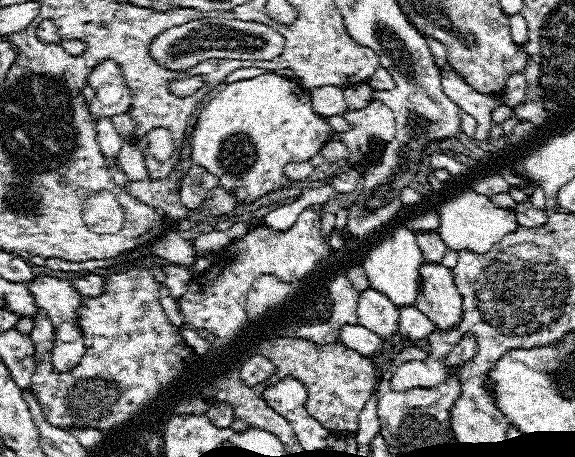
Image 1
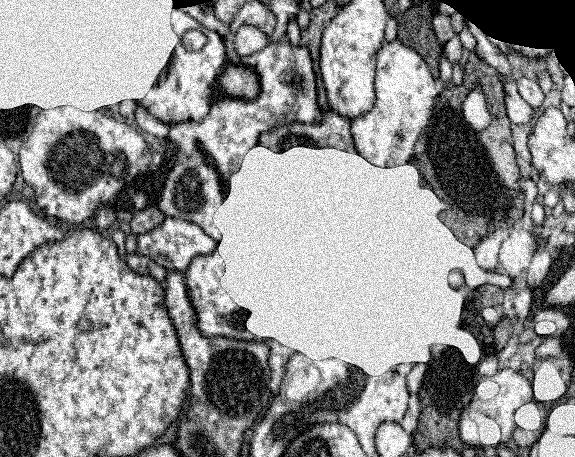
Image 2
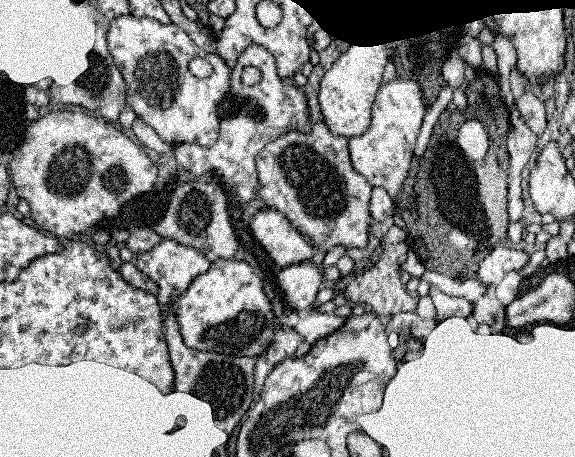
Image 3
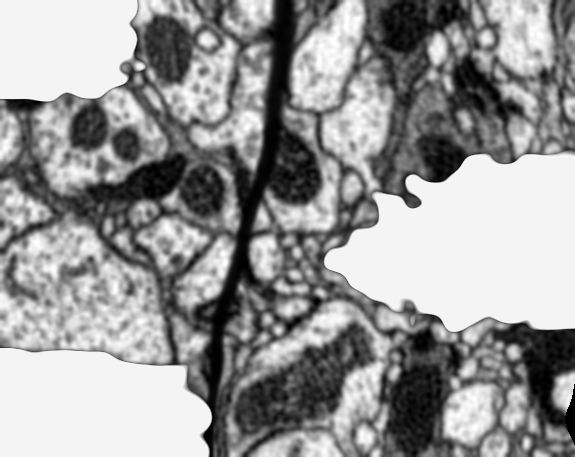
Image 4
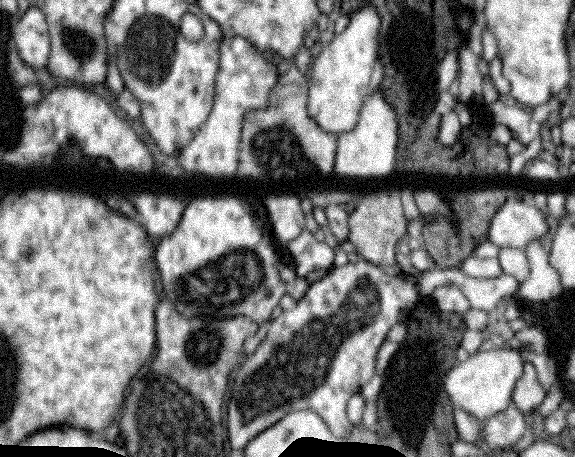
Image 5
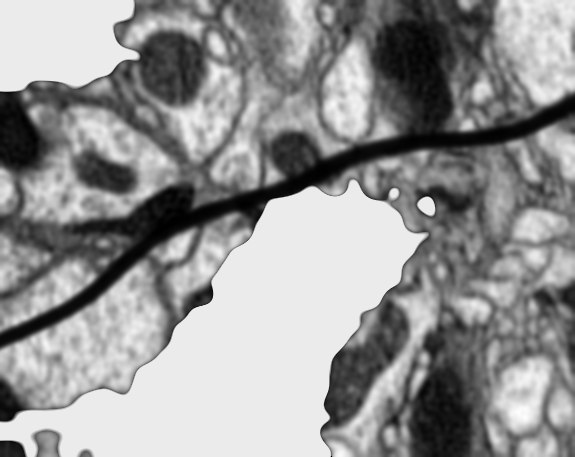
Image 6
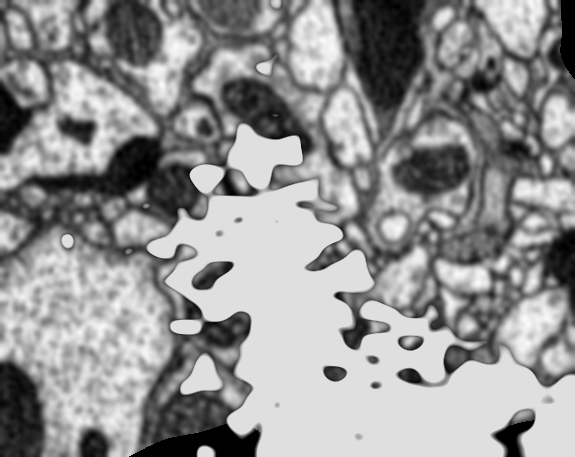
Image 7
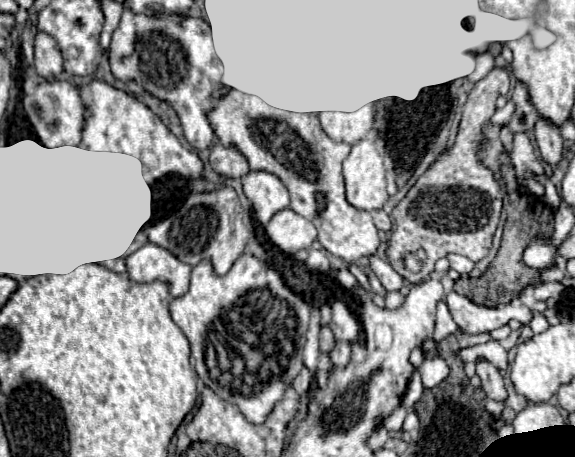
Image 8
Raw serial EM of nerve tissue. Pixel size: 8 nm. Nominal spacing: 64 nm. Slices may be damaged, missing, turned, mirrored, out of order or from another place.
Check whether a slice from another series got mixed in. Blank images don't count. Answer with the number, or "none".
1

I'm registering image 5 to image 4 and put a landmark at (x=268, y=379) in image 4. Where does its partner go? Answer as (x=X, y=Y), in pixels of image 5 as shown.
(x=269, y=359)

